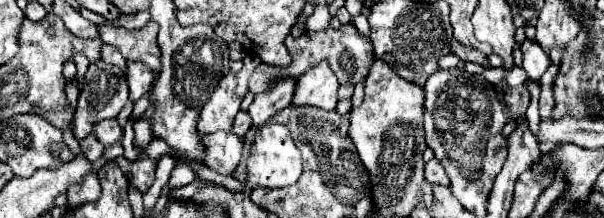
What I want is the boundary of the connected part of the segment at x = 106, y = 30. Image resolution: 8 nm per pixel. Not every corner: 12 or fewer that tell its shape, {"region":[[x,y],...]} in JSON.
{"region":[[156,22],[128,32],[98,26],[98,38],[126,60],[140,60],[160,72]]}

